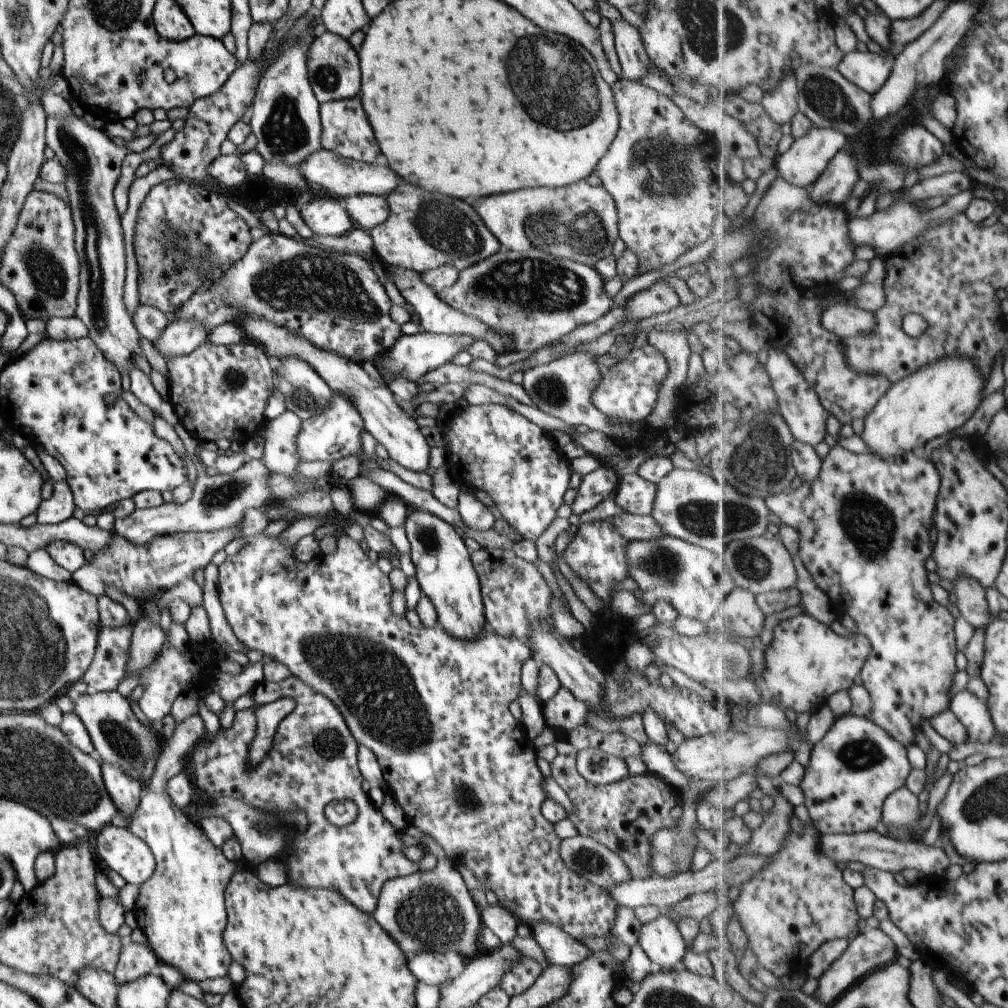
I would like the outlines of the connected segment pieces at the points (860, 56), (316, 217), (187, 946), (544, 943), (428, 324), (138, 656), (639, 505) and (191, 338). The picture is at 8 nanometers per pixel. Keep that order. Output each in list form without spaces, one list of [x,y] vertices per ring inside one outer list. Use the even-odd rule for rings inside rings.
[[[857,50],[846,55],[846,60],[840,64],[839,69],[860,88],[866,89],[870,94],[878,94],[892,74],[892,64],[896,63],[894,58],[894,54],[886,50],[883,54]]]
[[[335,197],[315,198],[302,204],[299,211],[312,232],[319,235],[342,236],[356,227],[343,200]]]
[[[195,714],[177,722],[172,737],[161,739],[162,745],[158,752],[154,774],[150,778],[150,784],[144,789],[140,806],[136,808],[136,812],[132,816],[128,817],[128,829],[148,844],[156,863],[152,876],[140,885],[140,896],[132,909],[137,920],[137,927],[146,935],[149,946],[160,962],[177,968],[186,977],[186,980],[197,983],[210,978],[226,978],[228,976],[228,968],[230,968],[233,958],[228,952],[223,938],[227,925],[225,892],[232,876],[246,870],[249,865],[249,862],[243,857],[238,861],[229,861],[222,853],[222,849],[216,848],[210,842],[189,811],[178,808],[169,796],[168,780],[172,780],[173,776],[182,773],[184,763],[182,760],[190,754],[206,732],[201,716]]]
[[[540,922],[540,924],[531,925],[532,936],[537,938],[537,943],[546,954],[547,963],[558,966],[574,966],[584,962],[588,956],[594,952],[590,950],[581,941],[572,937],[565,937],[554,924]]]
[[[391,265],[387,268],[390,274],[392,274],[393,282],[400,291],[400,294],[402,294],[406,302],[410,304],[416,311],[416,314],[418,314],[420,324],[422,324],[422,328],[426,330],[426,333],[466,335],[472,337],[473,340],[484,340],[484,342],[488,342],[488,344],[494,348],[494,352],[496,352],[497,355],[514,351],[514,344],[510,342],[510,338],[508,338],[506,334],[496,332],[496,330],[492,332],[492,328],[484,324],[481,320],[478,320],[478,318],[466,316],[463,312],[450,308],[446,302],[442,302],[434,290],[432,290],[428,284],[424,284],[421,274],[416,272],[416,270],[406,270],[406,268],[396,268],[396,266]]]
[[[144,615],[133,623],[130,658],[126,664],[128,676],[120,682],[117,690],[125,697],[140,684],[140,678],[138,678],[140,670],[144,670],[156,660],[156,654],[162,650],[162,645],[165,643],[165,633],[166,630],[160,626],[160,623],[156,624],[156,621]]]
[[[638,473],[619,477],[613,499],[624,512],[633,515],[650,515],[654,506],[656,485],[644,480]]]
[[[190,320],[170,322],[160,338],[154,342],[154,348],[166,359],[178,358],[190,354],[197,346],[206,343],[211,330],[198,326]]]

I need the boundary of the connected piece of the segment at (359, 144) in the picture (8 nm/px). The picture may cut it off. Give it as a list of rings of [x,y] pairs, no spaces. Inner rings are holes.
[[[356,94],[348,100],[334,100],[320,105],[320,120],[322,126],[322,149],[336,152],[338,156],[348,160],[372,164],[381,154],[377,140],[364,108],[362,108],[361,94]]]

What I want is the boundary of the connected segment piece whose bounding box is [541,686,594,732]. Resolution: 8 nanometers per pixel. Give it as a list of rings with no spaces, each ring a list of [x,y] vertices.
[[[560,687],[554,698],[541,704],[545,724],[550,728],[560,728],[567,732],[584,726],[586,718],[594,712],[588,704],[576,700],[568,690]]]

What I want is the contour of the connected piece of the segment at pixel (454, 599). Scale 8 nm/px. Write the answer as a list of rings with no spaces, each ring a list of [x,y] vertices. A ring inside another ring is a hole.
[[[419,508],[409,509],[404,525],[411,546],[411,559],[416,568],[414,578],[422,594],[434,604],[439,625],[454,638],[466,642],[474,640],[488,624],[478,575],[464,539],[452,525]]]

